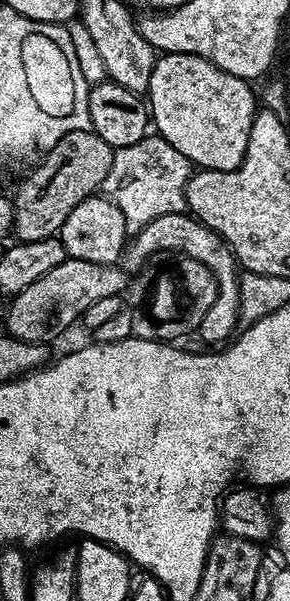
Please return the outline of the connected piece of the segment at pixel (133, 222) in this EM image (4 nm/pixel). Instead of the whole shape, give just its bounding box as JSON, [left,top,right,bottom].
[101,134,193,233]

